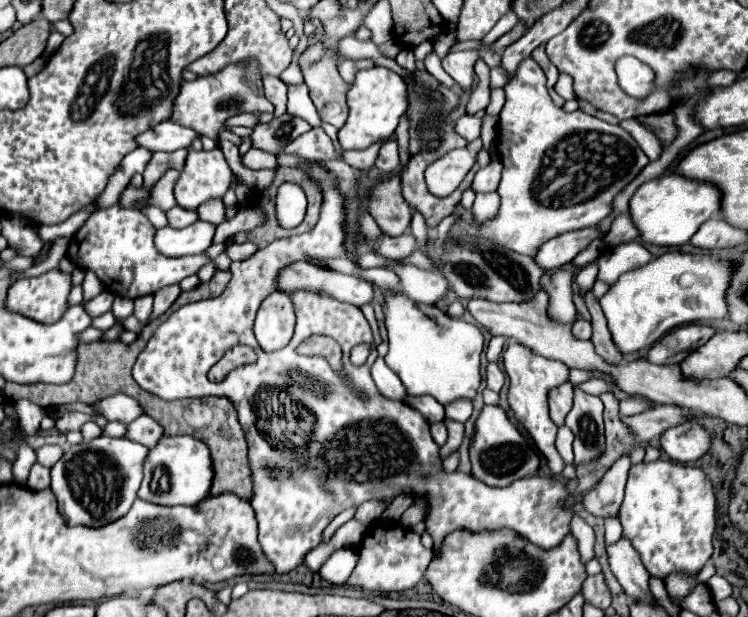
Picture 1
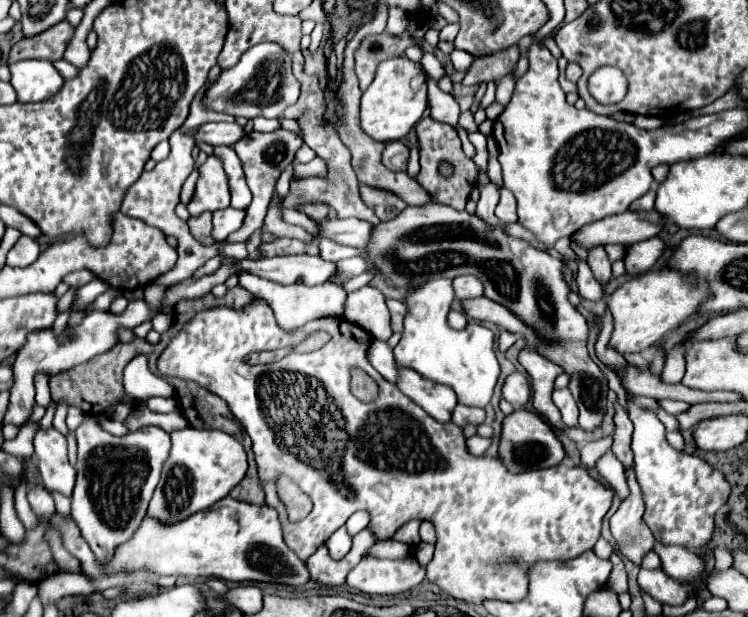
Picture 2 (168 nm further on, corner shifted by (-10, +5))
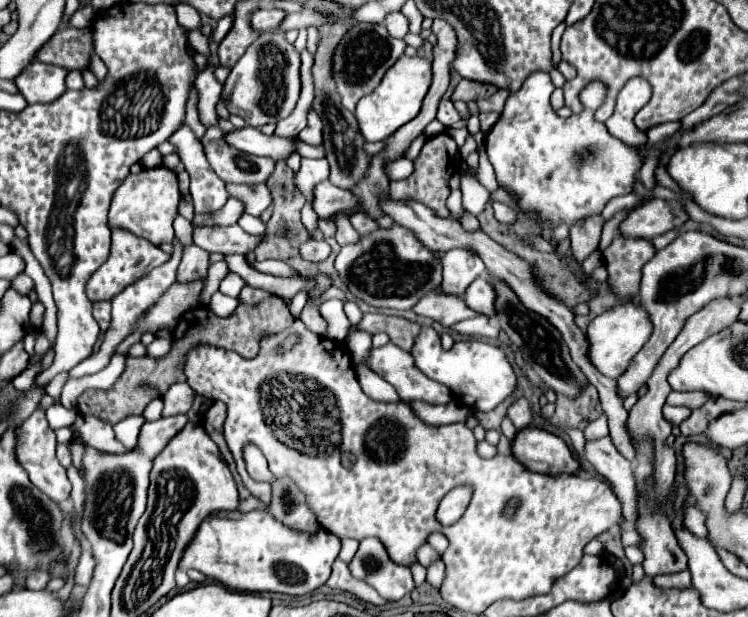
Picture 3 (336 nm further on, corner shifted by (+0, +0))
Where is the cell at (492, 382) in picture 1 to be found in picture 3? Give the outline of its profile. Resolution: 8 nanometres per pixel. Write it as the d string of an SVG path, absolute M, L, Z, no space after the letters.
M520 396L518 400L514 400L514 404L508 408L508 418L514 422L514 426L526 428L532 422L532 414L530 414L530 404L524 396Z

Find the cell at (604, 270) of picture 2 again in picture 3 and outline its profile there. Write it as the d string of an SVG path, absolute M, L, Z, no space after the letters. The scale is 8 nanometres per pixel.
M594 216L590 220L578 222L570 228L570 244L572 244L572 256L582 262L588 258L594 250L598 250L600 234L602 234L602 216Z

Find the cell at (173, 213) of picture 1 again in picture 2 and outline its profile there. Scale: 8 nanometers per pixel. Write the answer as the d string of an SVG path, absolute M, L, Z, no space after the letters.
M212 213L200 215L200 217L190 217L190 219L188 219L188 227L190 227L194 239L200 241L202 245L214 245L214 243L216 243L216 241L212 239L210 219L212 219Z

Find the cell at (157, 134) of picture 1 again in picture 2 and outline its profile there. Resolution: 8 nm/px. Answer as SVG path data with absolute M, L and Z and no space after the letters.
M206 123L196 131L196 141L206 141L210 145L234 145L244 137L244 127L238 123Z

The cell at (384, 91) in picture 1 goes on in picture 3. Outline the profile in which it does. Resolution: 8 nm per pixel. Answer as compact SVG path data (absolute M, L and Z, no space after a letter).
M408 56L398 58L396 64L384 74L378 88L370 96L364 96L354 110L354 116L360 124L360 132L366 138L366 142L386 140L402 124L410 122L420 112L422 100L424 100L424 96L428 92L428 86L430 86L430 78L432 78L432 70L430 70L428 60L424 60L420 56L416 56L416 58L408 58Z

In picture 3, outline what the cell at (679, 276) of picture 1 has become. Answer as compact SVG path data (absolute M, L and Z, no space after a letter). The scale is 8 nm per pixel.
M618 302L612 308L608 308L606 312L602 312L600 316L596 316L586 334L590 340L590 362L604 374L610 378L618 378L630 364L630 360L634 358L634 354L646 344L646 340L650 338L652 326L650 326L650 316L646 316L646 310L642 308L642 304L636 302Z

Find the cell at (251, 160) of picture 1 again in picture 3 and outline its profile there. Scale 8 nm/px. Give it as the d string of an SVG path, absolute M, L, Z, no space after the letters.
M264 32L248 46L222 86L222 100L230 114L238 114L248 126L262 126L286 118L300 94L300 54L286 42L282 32Z

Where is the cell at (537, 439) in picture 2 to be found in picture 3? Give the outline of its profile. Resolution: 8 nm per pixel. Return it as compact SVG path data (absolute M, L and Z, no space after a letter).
M536 426L518 430L510 442L510 452L530 472L554 476L562 472L574 474L580 468L562 438Z

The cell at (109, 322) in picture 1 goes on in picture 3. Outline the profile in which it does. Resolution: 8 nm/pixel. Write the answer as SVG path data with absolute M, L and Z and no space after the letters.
M94 302L94 318L100 324L100 330L110 328L110 302Z

